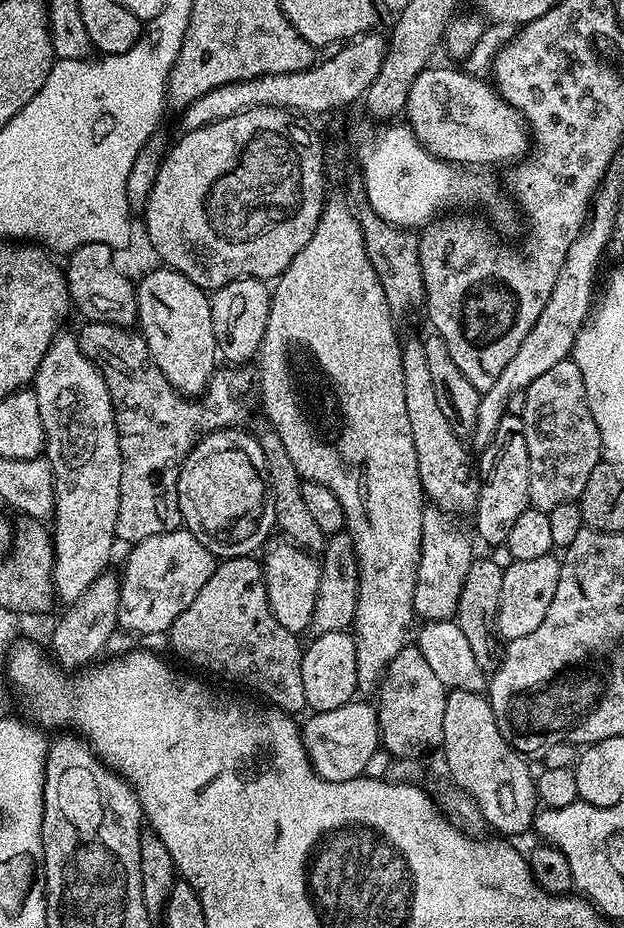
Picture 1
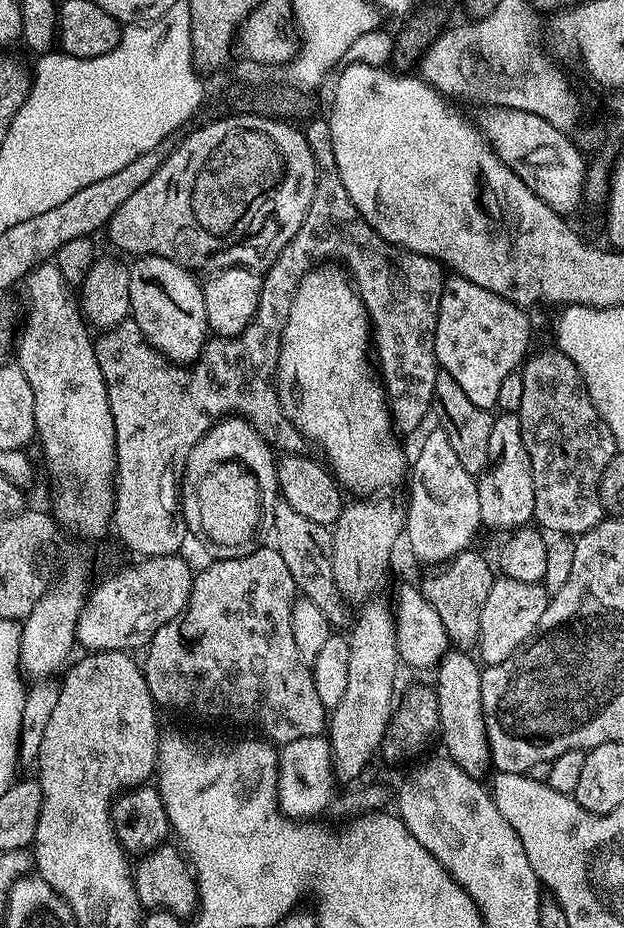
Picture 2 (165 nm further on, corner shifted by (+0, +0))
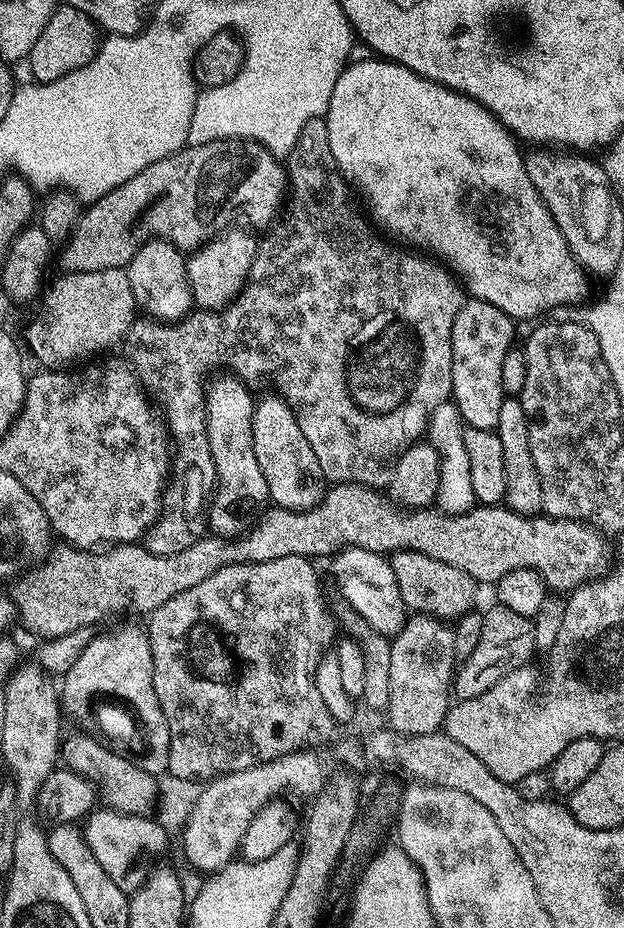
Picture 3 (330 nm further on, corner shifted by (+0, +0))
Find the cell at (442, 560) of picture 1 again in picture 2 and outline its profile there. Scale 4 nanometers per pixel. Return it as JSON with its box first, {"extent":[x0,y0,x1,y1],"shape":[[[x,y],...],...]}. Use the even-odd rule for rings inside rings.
{"extent":[406,426,481,566],"shape":[[[436,426],[433,432],[428,432],[424,436],[424,441],[420,444],[420,453],[416,456],[416,461],[410,464],[410,480],[412,476],[412,494],[406,504],[406,544],[412,547],[412,552],[420,560],[425,560],[428,566],[439,566],[457,556],[460,552],[469,547],[468,544],[476,536],[476,531],[481,531],[480,511],[478,510],[478,480],[477,477],[466,474],[466,469],[462,467],[462,461],[458,459],[458,454],[454,454],[454,446],[450,446],[450,438],[444,433],[443,427]]]}

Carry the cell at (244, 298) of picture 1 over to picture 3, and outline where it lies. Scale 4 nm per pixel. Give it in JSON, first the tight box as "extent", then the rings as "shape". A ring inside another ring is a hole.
{"extent":[187,226,257,310],"shape":[[[236,226],[221,231],[220,235],[200,245],[187,257],[188,285],[193,305],[200,310],[227,308],[232,299],[244,289],[250,274],[250,266],[256,257],[257,237],[251,231]],[[241,228],[241,229],[240,229]],[[233,231],[233,232],[232,232]]]}

